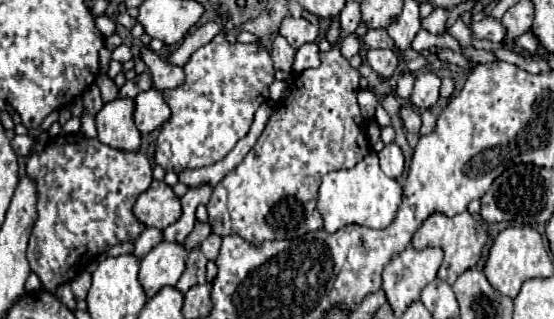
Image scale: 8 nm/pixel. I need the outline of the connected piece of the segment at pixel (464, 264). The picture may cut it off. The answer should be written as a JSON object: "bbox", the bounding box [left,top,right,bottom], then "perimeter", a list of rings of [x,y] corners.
{"bbox":[412,211,486,283],"perimeter":[[[468,211],[458,213],[454,217],[446,217],[442,213],[434,213],[430,215],[422,227],[414,233],[412,237],[412,245],[414,249],[426,249],[426,247],[440,247],[444,251],[444,261],[438,269],[438,277],[446,283],[454,283],[456,277],[460,273],[464,273],[466,269],[474,267],[482,255],[482,247],[486,243],[486,227],[482,223],[478,223]]]}

